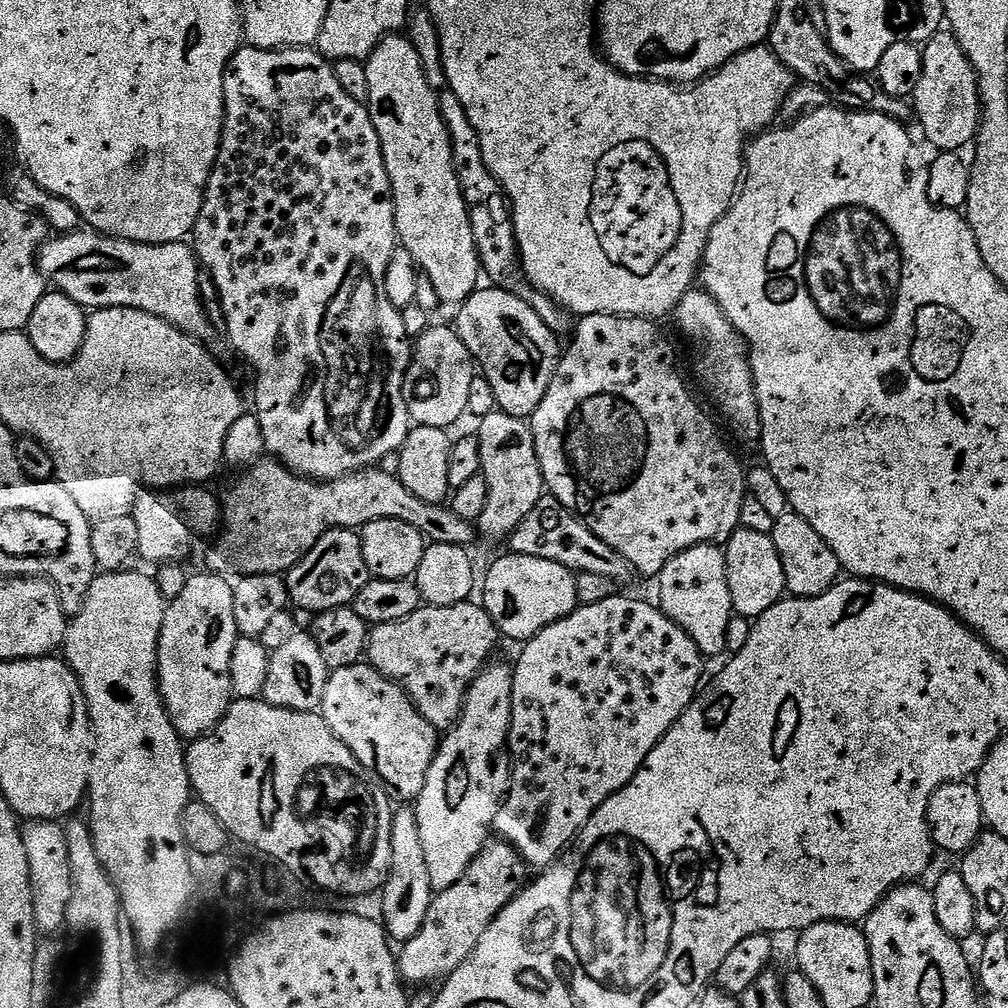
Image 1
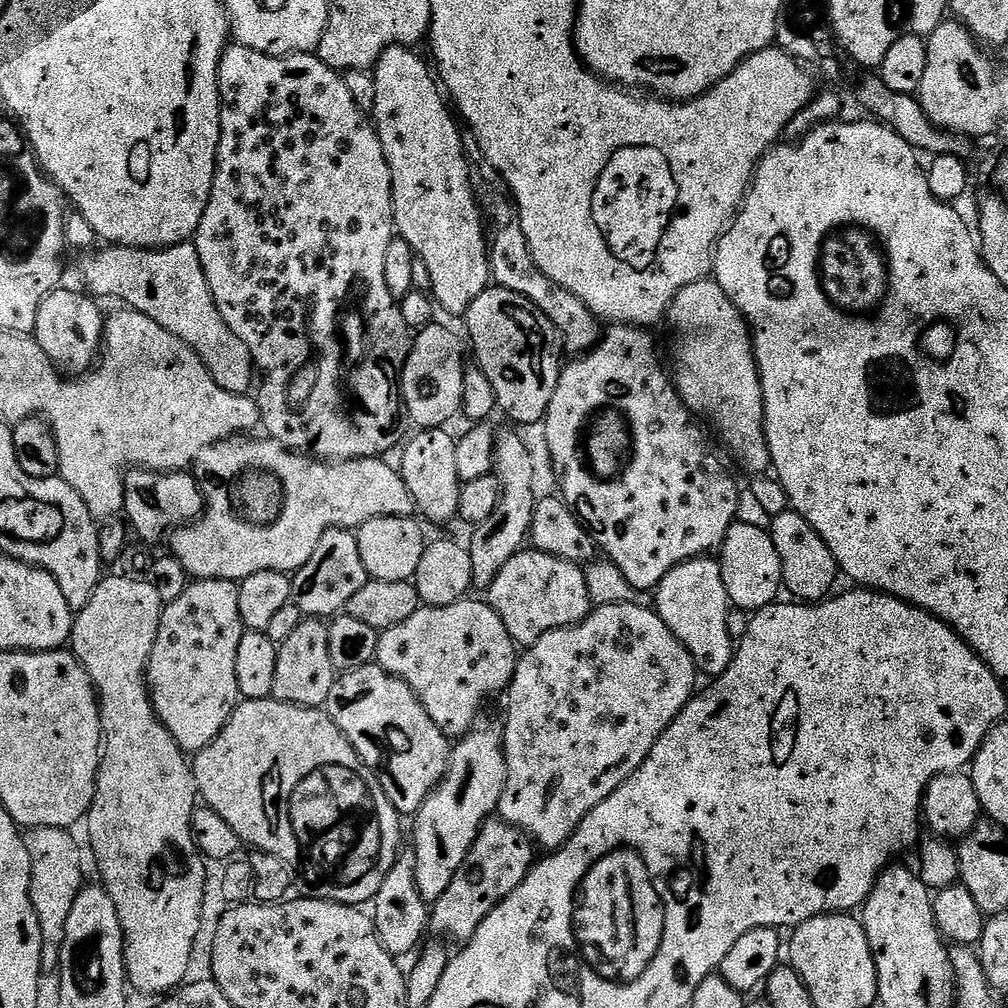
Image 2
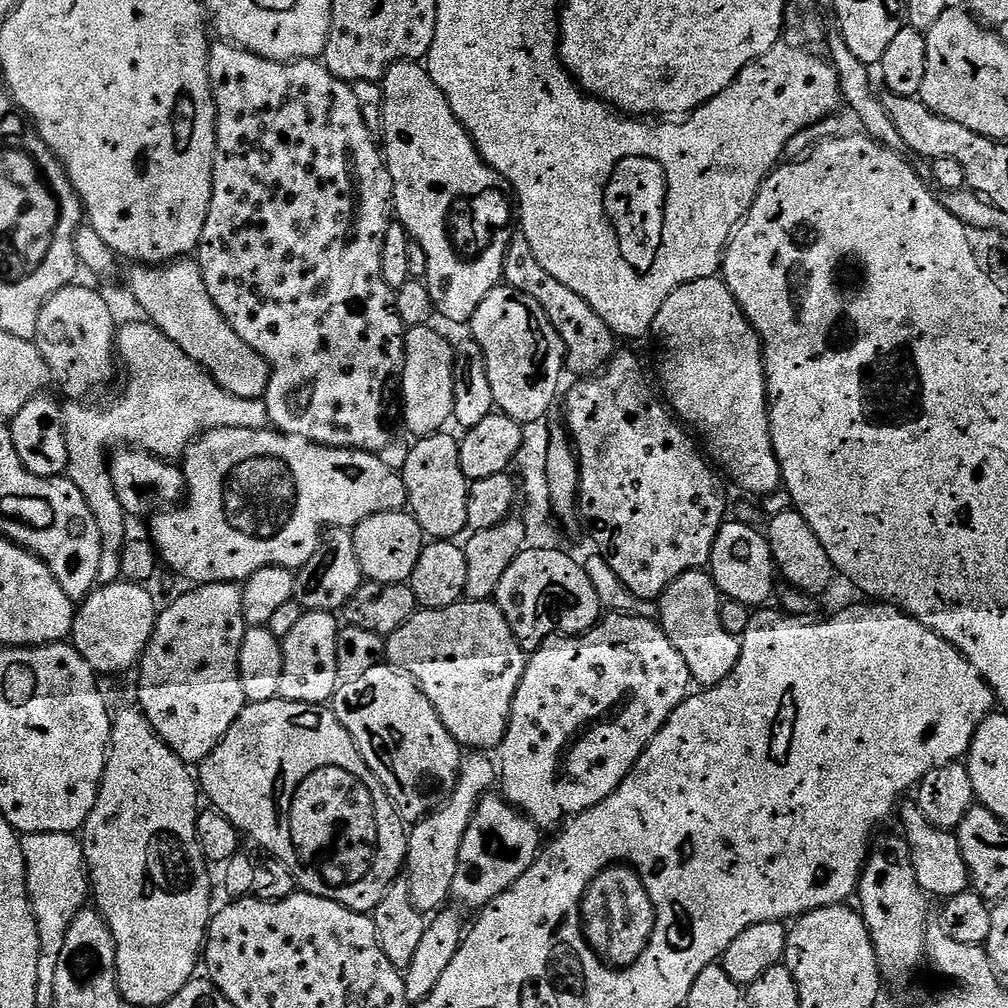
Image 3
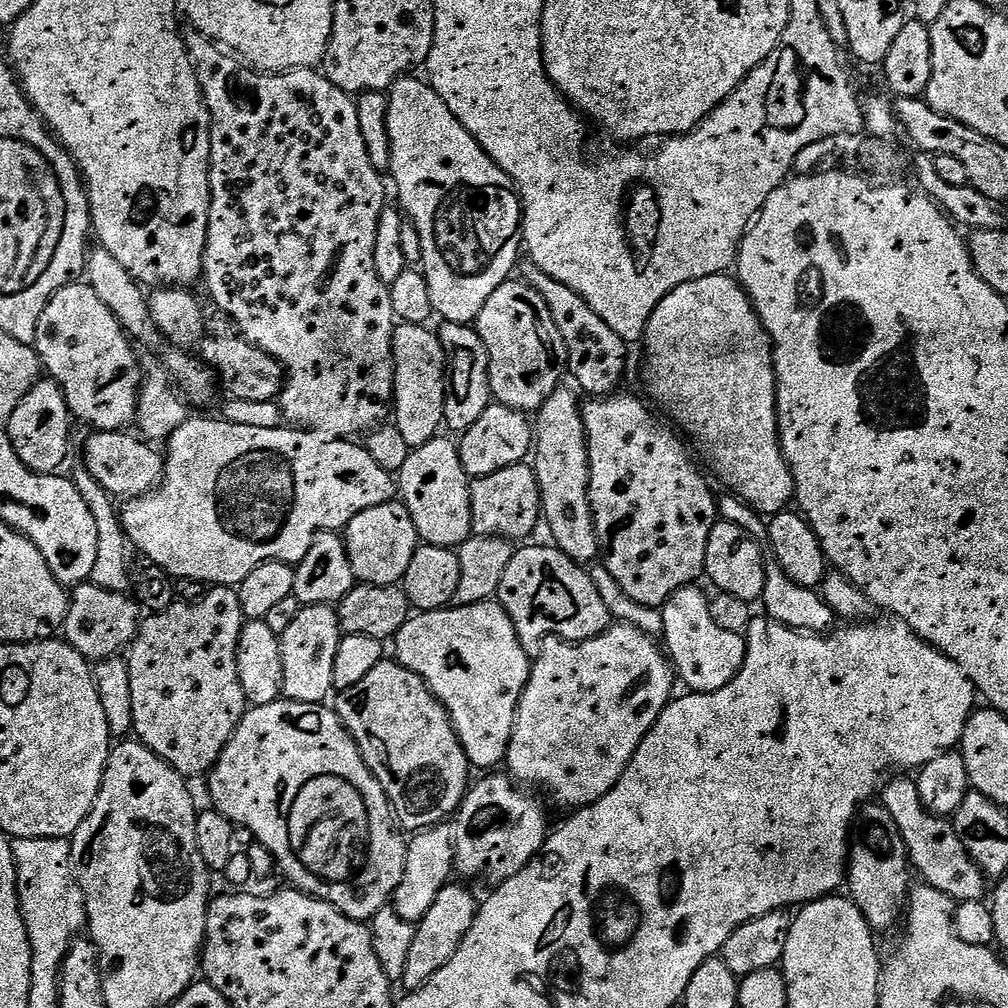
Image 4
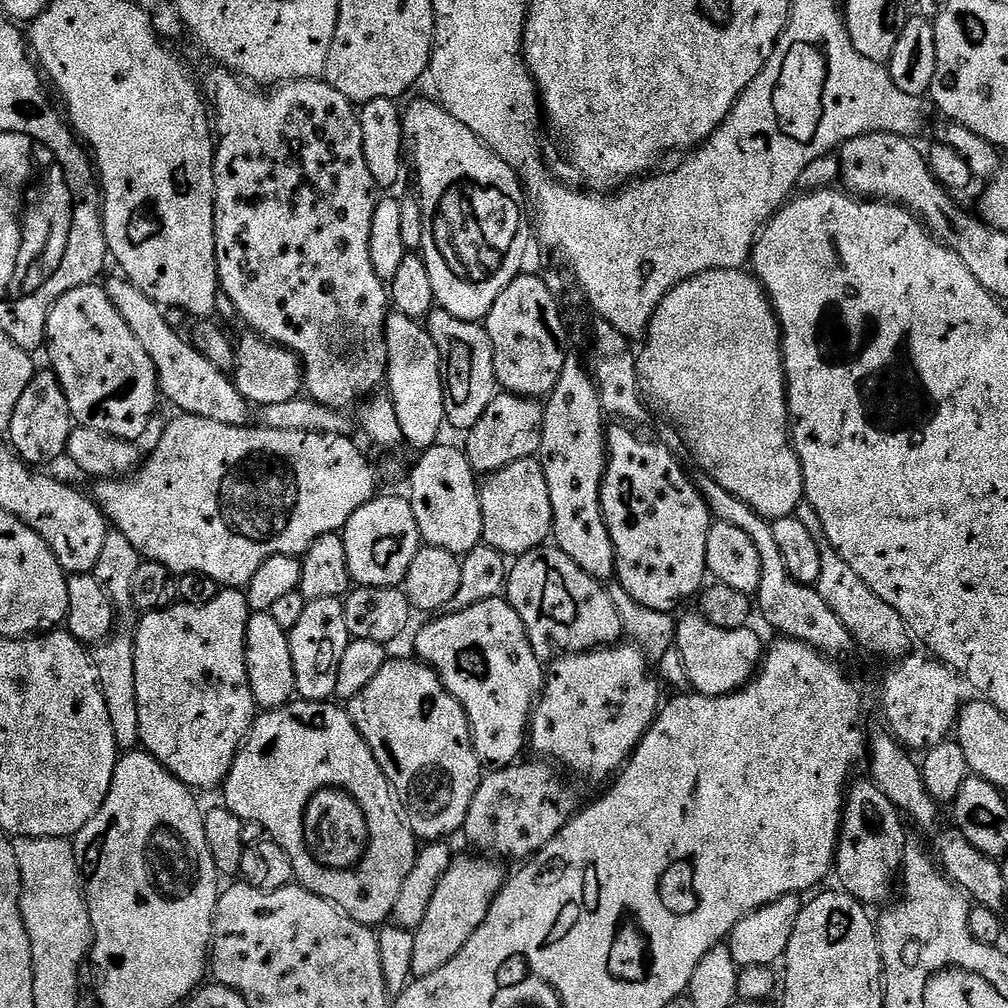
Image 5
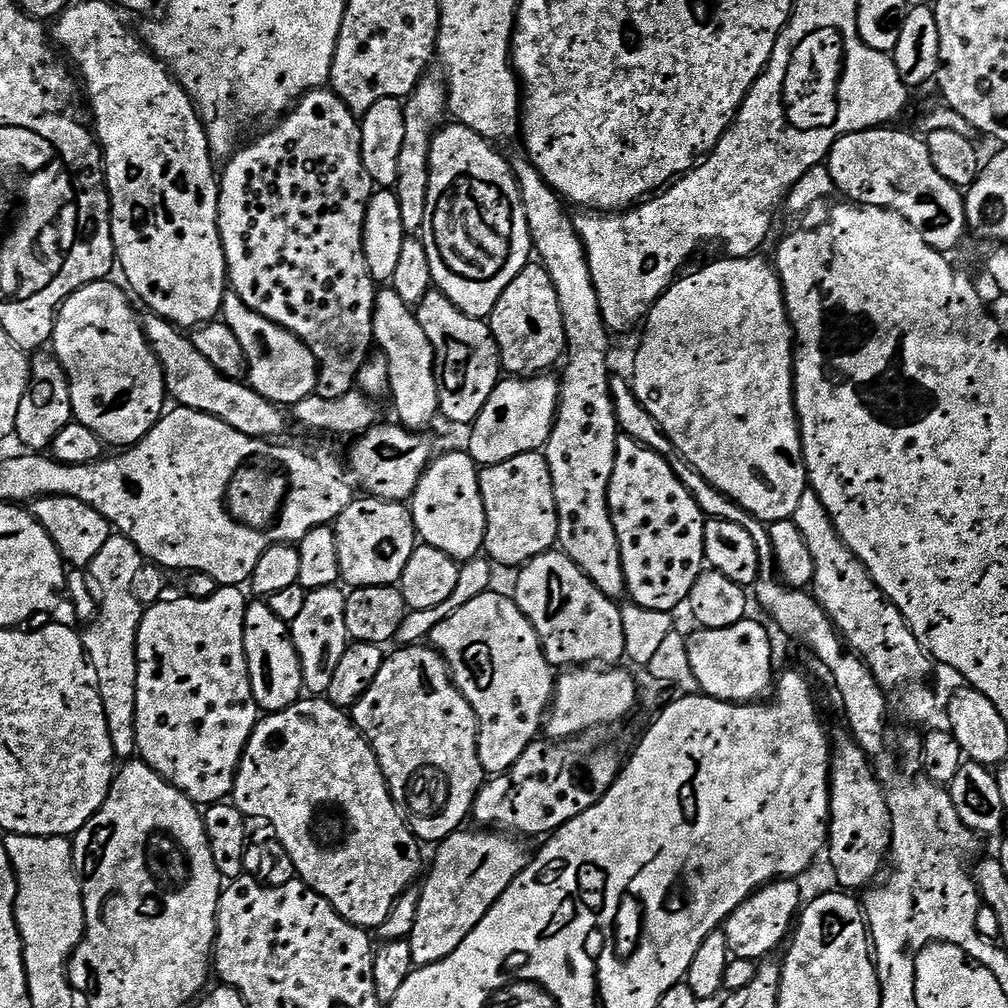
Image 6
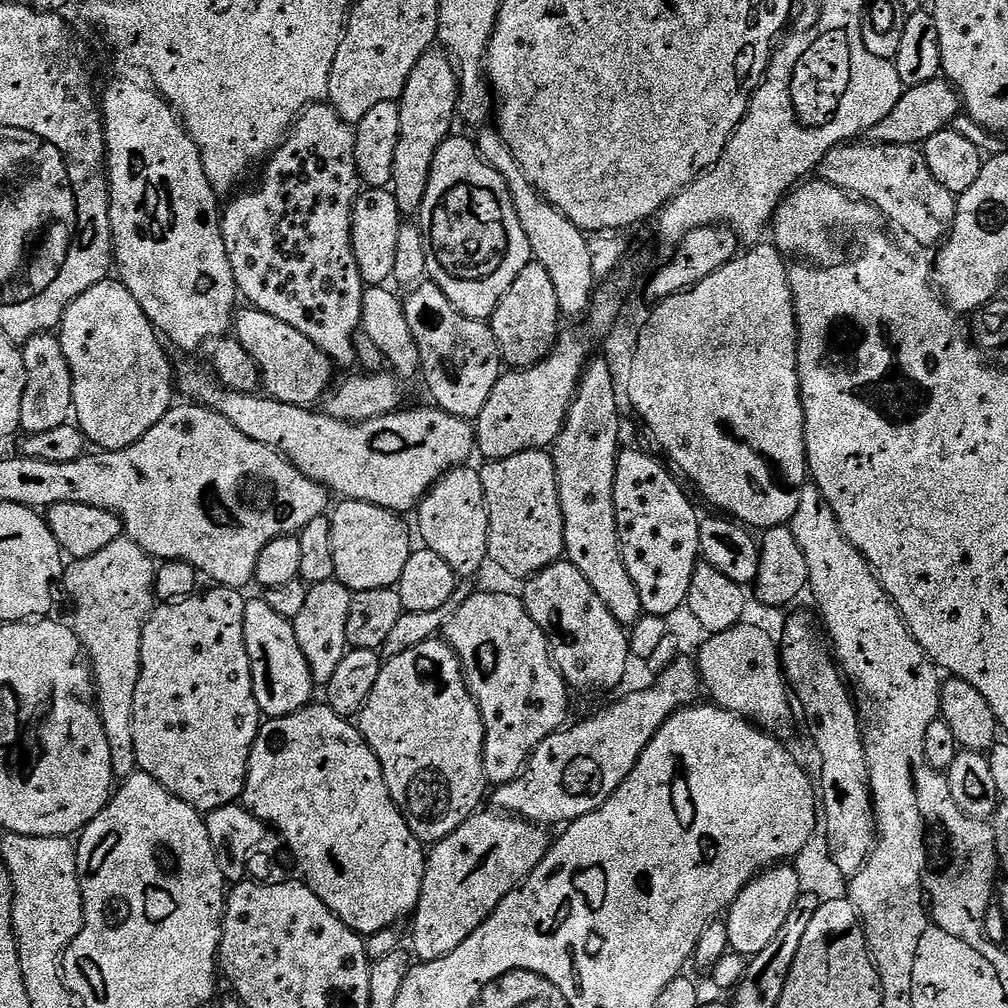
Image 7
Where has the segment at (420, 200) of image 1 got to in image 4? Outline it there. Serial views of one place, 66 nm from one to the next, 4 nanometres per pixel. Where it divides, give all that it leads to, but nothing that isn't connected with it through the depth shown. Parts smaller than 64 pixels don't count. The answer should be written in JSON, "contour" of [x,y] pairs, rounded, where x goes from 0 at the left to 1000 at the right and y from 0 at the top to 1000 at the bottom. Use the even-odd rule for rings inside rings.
{"contour":[[[409,73],[398,75],[384,92],[385,132],[388,135],[389,149],[387,179],[389,175],[390,181],[393,182],[393,190],[397,193],[395,202],[400,213],[413,223],[415,236],[419,238],[419,269],[423,276],[423,284],[427,284],[430,311],[434,314],[438,313],[436,316],[445,321],[467,322],[474,315],[478,304],[482,304],[482,296],[486,296],[486,292],[490,292],[490,288],[494,288],[494,284],[502,281],[513,269],[512,257],[515,256],[516,250],[518,254],[518,203],[508,178],[484,156],[482,149],[478,149],[478,145],[474,145],[474,141],[466,133],[466,129],[462,129],[462,125],[458,125],[458,121],[454,121],[454,117],[450,117],[450,113],[446,113],[446,105],[442,105],[442,101],[438,101],[438,97],[435,97],[435,93],[429,88],[429,84],[425,82],[424,78],[412,79],[411,76],[412,74]]]}

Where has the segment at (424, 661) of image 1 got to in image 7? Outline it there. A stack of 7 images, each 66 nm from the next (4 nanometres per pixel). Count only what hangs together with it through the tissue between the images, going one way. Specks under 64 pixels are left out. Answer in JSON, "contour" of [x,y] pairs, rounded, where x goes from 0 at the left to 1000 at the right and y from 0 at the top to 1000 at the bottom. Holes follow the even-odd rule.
{"contour":[[[472,587],[465,595],[452,599],[450,613],[440,622],[439,634],[452,646],[460,663],[460,676],[472,694],[480,717],[480,770],[485,779],[495,780],[512,773],[524,760],[530,744],[542,732],[557,725],[564,717],[564,680],[552,664],[542,629],[526,613],[519,594],[504,587]]]}

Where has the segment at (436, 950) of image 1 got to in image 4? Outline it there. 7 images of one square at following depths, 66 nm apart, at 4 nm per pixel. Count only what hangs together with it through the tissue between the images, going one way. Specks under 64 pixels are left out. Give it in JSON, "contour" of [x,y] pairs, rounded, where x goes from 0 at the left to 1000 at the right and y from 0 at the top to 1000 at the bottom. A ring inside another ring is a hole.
{"contour":[[[484,768],[481,774],[476,774],[465,781],[464,786],[460,790],[460,796],[456,800],[456,805],[452,807],[450,811],[450,832],[452,835],[452,860],[451,864],[456,865],[460,869],[476,869],[484,861],[484,869],[488,872],[488,875],[499,875],[510,871],[510,867],[514,867],[521,859],[523,859],[526,854],[532,852],[536,848],[539,840],[540,834],[544,832],[546,828],[546,820],[544,821],[544,810],[540,807],[540,802],[536,799],[536,794],[527,785],[521,784],[519,781],[513,780],[507,769],[499,768],[500,770],[488,770],[492,768]]]}

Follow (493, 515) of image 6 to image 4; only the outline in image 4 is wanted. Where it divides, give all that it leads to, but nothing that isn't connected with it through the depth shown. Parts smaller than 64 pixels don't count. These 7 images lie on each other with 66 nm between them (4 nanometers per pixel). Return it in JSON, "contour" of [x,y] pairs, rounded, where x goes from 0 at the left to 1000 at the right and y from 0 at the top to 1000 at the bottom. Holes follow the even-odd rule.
{"contour":[[[523,459],[502,462],[485,472],[467,477],[468,526],[474,532],[499,532],[501,536],[520,538],[538,516],[536,483],[531,463]]]}

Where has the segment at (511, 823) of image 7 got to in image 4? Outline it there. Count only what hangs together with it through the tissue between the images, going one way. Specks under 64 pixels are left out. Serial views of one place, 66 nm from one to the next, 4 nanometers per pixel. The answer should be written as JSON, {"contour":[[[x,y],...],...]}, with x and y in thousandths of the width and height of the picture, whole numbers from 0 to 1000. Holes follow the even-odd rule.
{"contour":[[[445,875],[440,880],[438,887],[435,887],[431,899],[427,899],[423,911],[413,918],[411,938],[407,938],[407,951],[403,954],[403,966],[399,973],[400,979],[403,978],[402,981],[415,981],[427,969],[435,966],[435,962],[438,962],[438,958],[442,958],[442,954],[450,950],[462,927],[468,922],[468,916],[472,914],[474,893],[468,890],[466,882],[452,876]]]}

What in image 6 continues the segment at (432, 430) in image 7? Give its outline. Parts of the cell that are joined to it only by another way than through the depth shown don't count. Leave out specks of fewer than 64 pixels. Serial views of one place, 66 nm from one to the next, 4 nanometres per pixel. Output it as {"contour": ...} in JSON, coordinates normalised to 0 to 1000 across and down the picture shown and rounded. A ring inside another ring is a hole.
{"contour":[[[150,312],[144,313],[141,320],[147,341],[163,368],[167,392],[172,398],[175,396],[174,400],[178,404],[208,411],[245,433],[277,434],[274,432],[282,425],[282,413],[275,402],[260,395],[260,391],[253,389],[245,380],[216,371],[216,367],[212,367],[212,363],[204,359],[204,354],[196,351],[190,336],[174,321]],[[374,420],[372,425],[362,429],[360,433],[352,438],[349,444],[349,460],[347,456],[347,468],[351,473],[352,479],[362,484],[366,493],[375,496],[396,496],[398,498],[408,497],[411,486],[419,474],[419,470],[429,459],[431,447],[429,448],[429,437],[425,431],[418,431],[413,427],[406,427],[396,420],[389,421]]]}

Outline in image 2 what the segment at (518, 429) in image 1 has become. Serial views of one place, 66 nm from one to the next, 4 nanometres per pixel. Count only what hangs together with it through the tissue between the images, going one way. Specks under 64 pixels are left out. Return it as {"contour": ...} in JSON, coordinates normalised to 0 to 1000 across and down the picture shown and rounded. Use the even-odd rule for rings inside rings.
{"contour":[[[496,429],[492,442],[490,471],[496,480],[496,498],[490,510],[477,520],[471,521],[468,540],[463,541],[466,550],[468,582],[482,585],[498,569],[498,562],[506,558],[525,539],[528,515],[532,512],[532,456],[524,440],[512,429]]]}

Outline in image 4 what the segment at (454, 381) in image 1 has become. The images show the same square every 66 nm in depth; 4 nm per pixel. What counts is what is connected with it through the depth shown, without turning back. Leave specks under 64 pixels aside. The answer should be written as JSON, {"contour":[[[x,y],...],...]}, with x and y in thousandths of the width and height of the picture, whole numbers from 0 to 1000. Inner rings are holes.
{"contour":[[[394,320],[389,336],[393,360],[391,423],[403,435],[408,445],[434,436],[436,429],[433,428],[440,421],[440,394],[444,388],[442,358],[436,332],[427,326],[419,321]]]}

